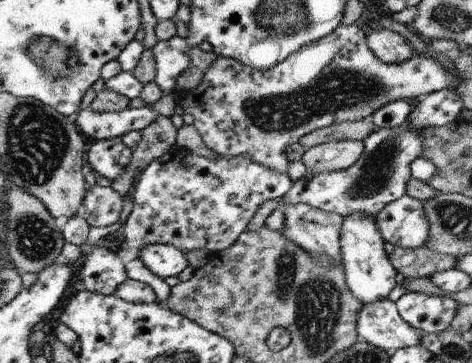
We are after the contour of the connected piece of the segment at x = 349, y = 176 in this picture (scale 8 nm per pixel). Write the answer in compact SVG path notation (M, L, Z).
M404 120L402 125L388 129L374 129L363 140L361 156L348 169L332 173L306 172L304 178L291 183L290 189L278 198L278 206L306 203L340 217L362 213L374 217L390 201L405 194L406 181L410 177L409 165L422 151L421 129L414 129Z

